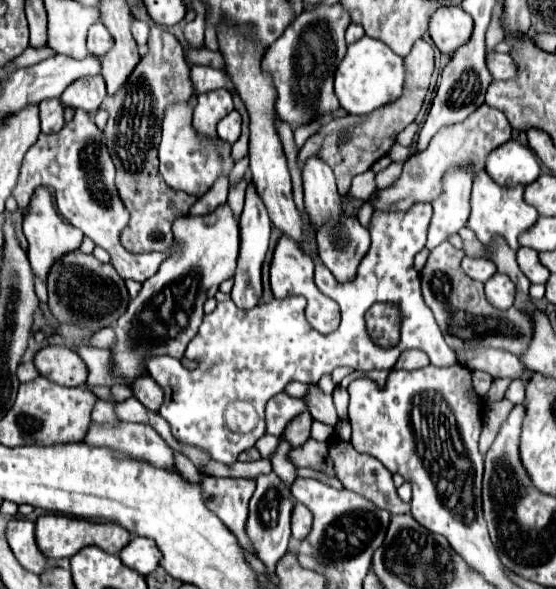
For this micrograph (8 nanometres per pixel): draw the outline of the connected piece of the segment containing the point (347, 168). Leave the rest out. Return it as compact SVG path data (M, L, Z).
M419 39L413 45L411 53L405 57L405 67L407 67L405 91L401 99L397 99L397 103L391 103L389 107L383 107L381 111L373 111L373 115L361 115L361 117L347 115L343 119L333 119L325 127L319 129L319 133L327 131L323 137L319 137L317 133L305 143L301 157L317 155L319 159L323 159L335 171L339 191L347 191L355 175L365 173L377 159L387 155L391 145L395 143L395 135L401 133L409 123L413 123L417 113L421 111L423 99L429 89L431 73L433 73L433 47L427 41Z

